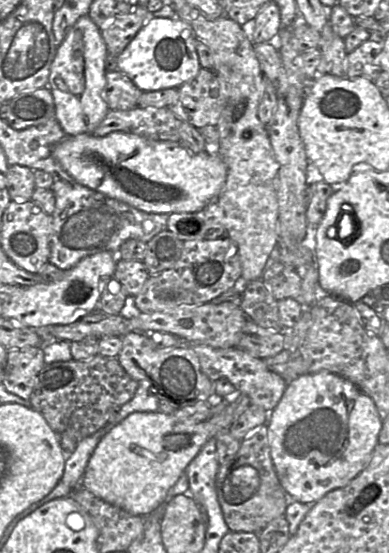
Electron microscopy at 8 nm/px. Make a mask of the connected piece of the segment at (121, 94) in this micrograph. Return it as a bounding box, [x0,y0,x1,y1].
[104,70,142,110]

